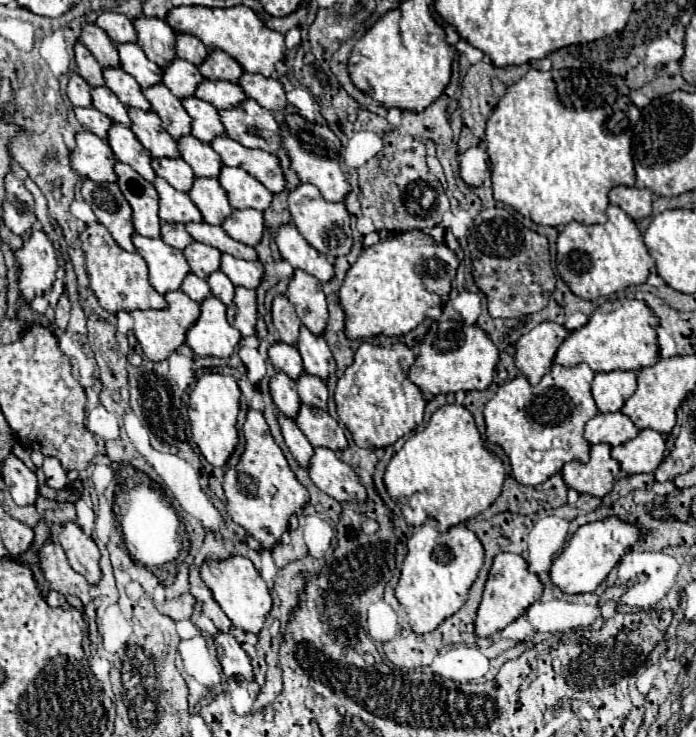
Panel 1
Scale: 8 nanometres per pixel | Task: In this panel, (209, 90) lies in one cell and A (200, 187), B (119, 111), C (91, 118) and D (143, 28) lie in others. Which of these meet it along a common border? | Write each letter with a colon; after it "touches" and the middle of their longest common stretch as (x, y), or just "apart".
A: apart
B: apart
C: apart
D: apart

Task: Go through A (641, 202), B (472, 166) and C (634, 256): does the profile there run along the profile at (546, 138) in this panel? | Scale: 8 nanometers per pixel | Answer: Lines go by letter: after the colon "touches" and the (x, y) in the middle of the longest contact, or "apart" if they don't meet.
A: touches (614, 187)
B: touches (488, 162)
C: touches (588, 224)

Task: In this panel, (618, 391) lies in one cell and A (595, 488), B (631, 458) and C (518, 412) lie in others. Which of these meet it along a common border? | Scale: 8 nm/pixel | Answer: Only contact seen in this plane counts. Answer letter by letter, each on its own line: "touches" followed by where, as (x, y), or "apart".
A: apart
B: apart
C: touches (592, 395)

